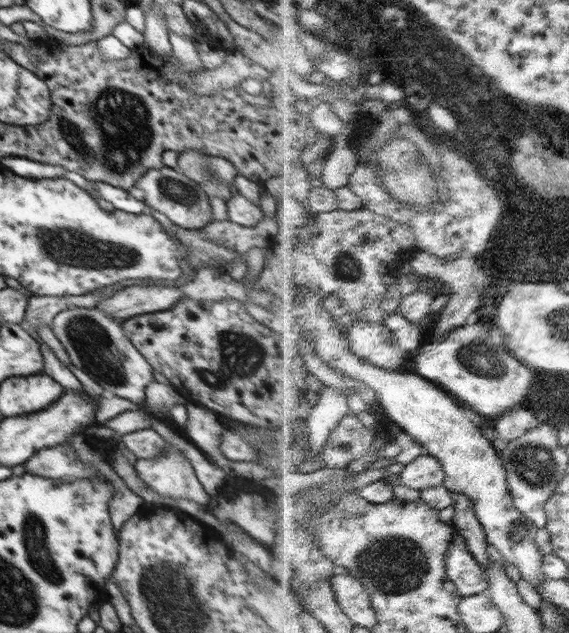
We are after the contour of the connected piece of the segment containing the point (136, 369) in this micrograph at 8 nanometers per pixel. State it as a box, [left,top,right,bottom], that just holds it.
[50,306,155,406]

